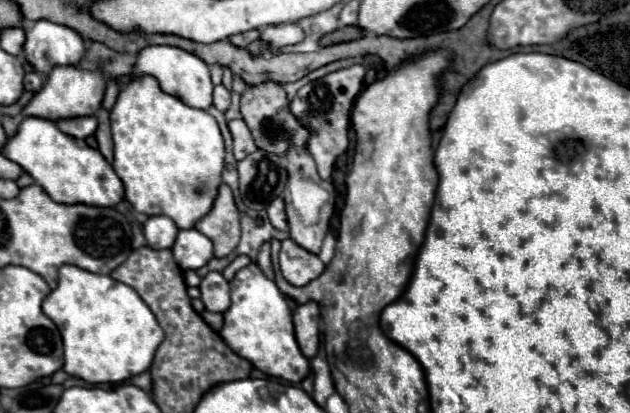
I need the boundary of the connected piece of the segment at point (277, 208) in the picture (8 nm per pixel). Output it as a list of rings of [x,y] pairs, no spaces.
[[[274,198],[274,202],[270,202],[268,218],[270,218],[270,222],[272,222],[272,226],[276,230],[288,230],[288,222],[286,222],[286,214],[284,214],[284,200],[282,198]]]

